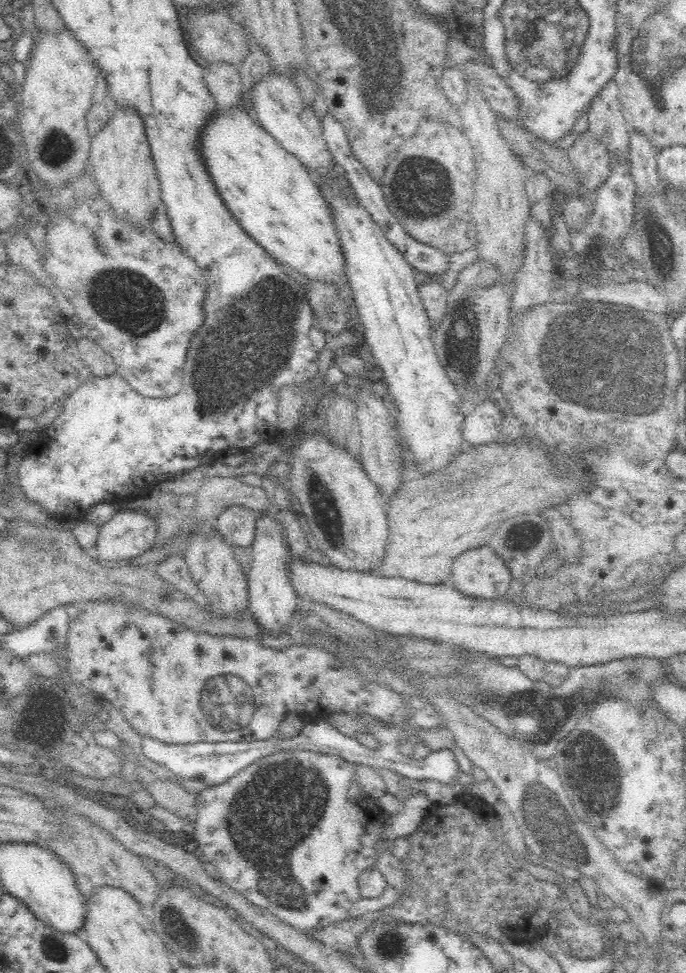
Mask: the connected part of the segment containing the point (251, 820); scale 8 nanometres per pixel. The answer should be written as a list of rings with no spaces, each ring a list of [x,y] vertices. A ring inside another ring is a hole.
[[[282,750],[272,753],[243,768],[234,775],[232,780],[227,780],[219,785],[203,786],[196,800],[196,840],[200,844],[200,850],[204,856],[200,856],[200,862],[208,862],[214,865],[213,874],[222,878],[222,881],[237,891],[238,903],[246,910],[255,907],[267,908],[280,920],[287,922],[296,929],[312,930],[314,932],[325,926],[340,922],[351,916],[351,908],[354,902],[361,899],[358,878],[363,870],[374,869],[378,858],[377,846],[374,842],[368,842],[370,836],[366,827],[360,820],[358,812],[364,812],[358,804],[356,797],[359,795],[357,776],[354,763],[347,761],[339,755],[319,753],[312,750]]]

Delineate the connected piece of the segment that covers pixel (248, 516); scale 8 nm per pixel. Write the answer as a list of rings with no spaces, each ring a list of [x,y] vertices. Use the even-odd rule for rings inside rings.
[[[232,505],[222,511],[215,521],[222,538],[238,550],[252,545],[256,536],[257,516],[244,505]]]

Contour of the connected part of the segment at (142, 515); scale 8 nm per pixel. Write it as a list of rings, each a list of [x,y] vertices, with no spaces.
[[[143,509],[117,510],[116,514],[99,527],[92,550],[103,564],[117,564],[136,558],[156,542],[158,518],[150,517]]]

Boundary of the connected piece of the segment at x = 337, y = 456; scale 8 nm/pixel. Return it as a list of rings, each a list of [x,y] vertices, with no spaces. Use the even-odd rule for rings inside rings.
[[[326,433],[313,434],[304,439],[298,439],[286,458],[291,463],[292,474],[287,485],[294,500],[300,503],[302,515],[312,540],[316,555],[318,550],[332,560],[338,568],[344,570],[360,570],[368,572],[382,564],[386,548],[388,548],[388,530],[386,530],[386,499],[380,490],[368,479],[361,461],[348,454],[341,446],[334,446]]]

